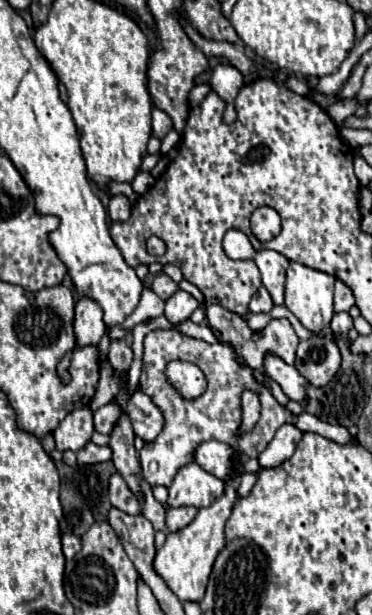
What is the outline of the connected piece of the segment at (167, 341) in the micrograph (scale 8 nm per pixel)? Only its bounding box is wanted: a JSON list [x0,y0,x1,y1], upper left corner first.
[138,330,356,486]

